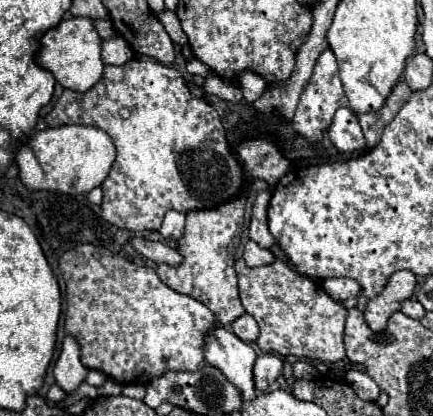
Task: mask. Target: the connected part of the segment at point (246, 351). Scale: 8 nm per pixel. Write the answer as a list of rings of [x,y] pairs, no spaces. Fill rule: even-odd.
[[[218,326],[206,338],[206,362],[218,368],[226,376],[226,380],[240,390],[242,400],[256,398],[252,374],[254,360],[256,352],[252,350],[252,346],[240,340],[234,332],[224,330],[222,326]]]

